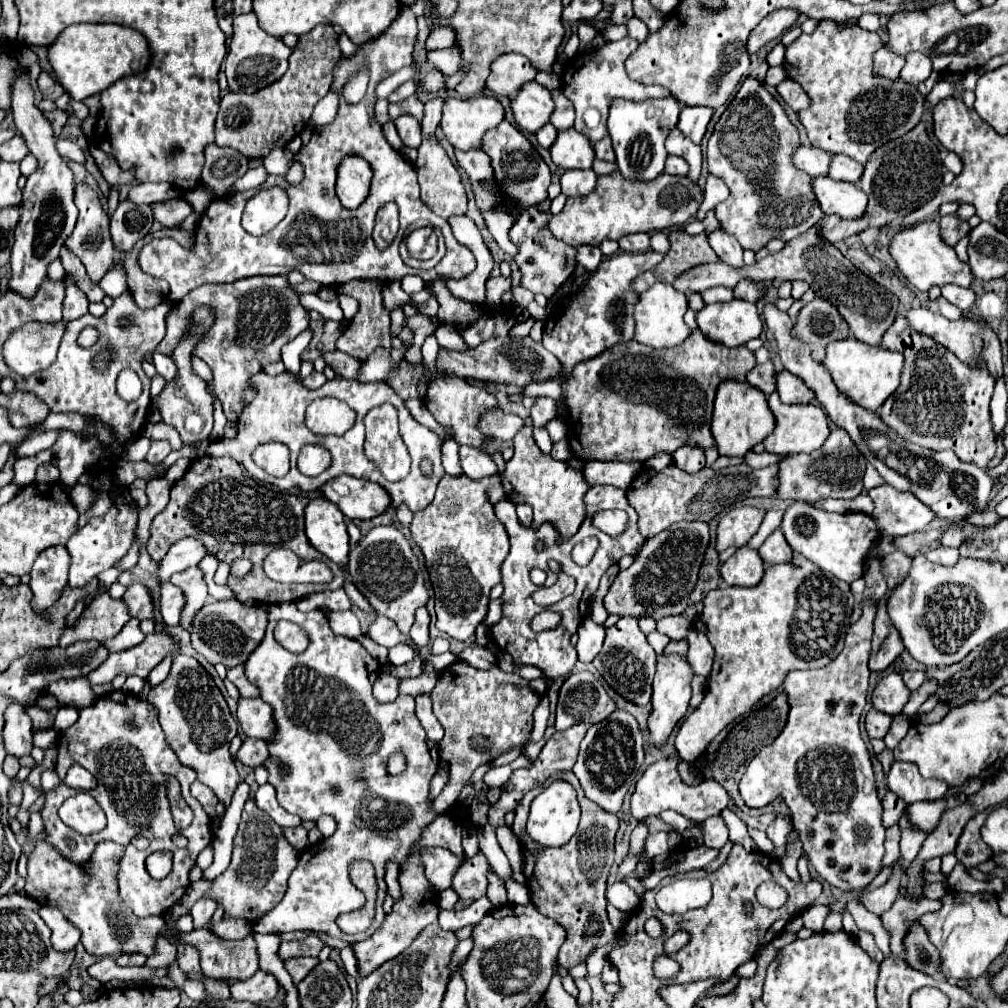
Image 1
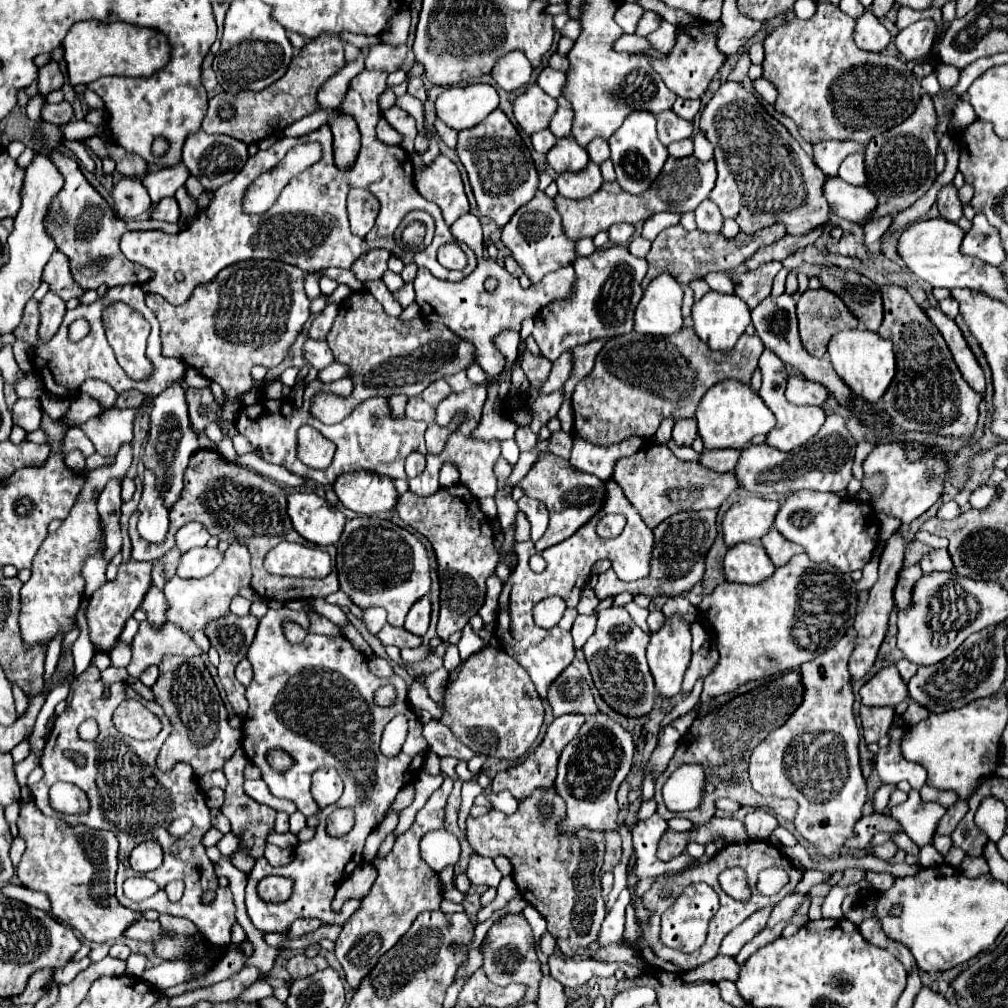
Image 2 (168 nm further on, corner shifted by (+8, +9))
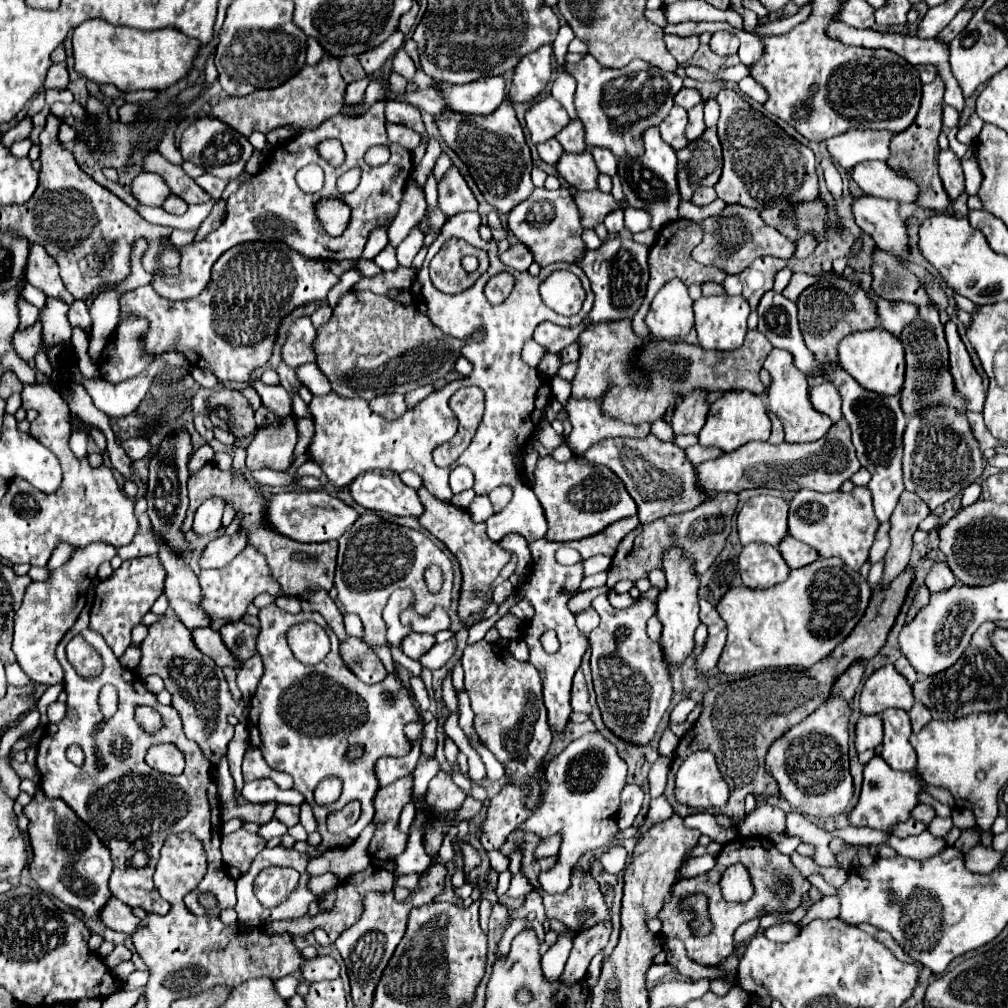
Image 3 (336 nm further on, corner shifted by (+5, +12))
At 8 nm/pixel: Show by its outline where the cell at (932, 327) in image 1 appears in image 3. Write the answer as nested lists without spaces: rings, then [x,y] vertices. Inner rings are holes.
[[[948,320],[944,324],[946,330],[946,340],[948,340],[948,348],[950,348],[950,372],[954,376],[954,384],[956,390],[968,398],[968,410],[972,412],[982,412],[984,406],[984,398],[986,398],[986,390],[982,386],[982,378],[976,372],[970,354],[958,334],[958,328],[952,320]]]

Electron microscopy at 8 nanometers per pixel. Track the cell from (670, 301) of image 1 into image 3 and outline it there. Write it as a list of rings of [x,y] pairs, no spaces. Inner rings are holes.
[[[674,278],[660,288],[646,314],[646,326],[652,336],[666,340],[678,340],[690,332],[694,326],[692,300],[682,280]]]

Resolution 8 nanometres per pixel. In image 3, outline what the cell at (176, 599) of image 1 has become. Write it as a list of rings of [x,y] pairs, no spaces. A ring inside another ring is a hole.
[[[246,546],[230,564],[226,564],[220,570],[202,570],[200,576],[200,588],[202,588],[202,600],[200,606],[208,614],[210,620],[226,620],[226,622],[236,622],[244,616],[248,604],[262,592],[268,592],[272,596],[280,596],[280,586],[272,580],[268,572],[268,564],[256,548]]]

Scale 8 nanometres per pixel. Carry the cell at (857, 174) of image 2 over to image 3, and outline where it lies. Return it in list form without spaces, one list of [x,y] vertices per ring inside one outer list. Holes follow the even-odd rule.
[[[860,162],[852,170],[854,182],[868,196],[888,198],[896,202],[914,202],[918,186],[908,178],[896,176],[884,162]]]

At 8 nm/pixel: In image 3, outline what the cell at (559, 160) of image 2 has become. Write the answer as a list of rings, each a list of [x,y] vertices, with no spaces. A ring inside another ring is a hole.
[[[588,150],[576,152],[576,154],[564,152],[560,156],[560,160],[556,162],[556,170],[558,170],[560,178],[564,178],[568,184],[576,186],[578,190],[594,190],[596,188],[598,168]]]

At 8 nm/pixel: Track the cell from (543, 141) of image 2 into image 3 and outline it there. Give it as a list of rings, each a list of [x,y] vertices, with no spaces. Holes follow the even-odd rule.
[[[552,138],[552,140],[544,142],[544,144],[538,144],[536,148],[538,148],[540,158],[542,158],[544,162],[548,162],[548,164],[556,164],[558,158],[562,156],[562,152],[564,152],[564,148],[560,148],[560,142],[558,142],[556,138]]]

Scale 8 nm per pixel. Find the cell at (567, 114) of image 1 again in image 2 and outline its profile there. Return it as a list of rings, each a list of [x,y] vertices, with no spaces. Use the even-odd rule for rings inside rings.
[[[559,97],[559,109],[549,125],[549,131],[557,137],[557,139],[563,139],[563,137],[569,137],[571,135],[571,127],[573,127],[573,109],[571,109],[571,103],[565,99],[565,97]]]

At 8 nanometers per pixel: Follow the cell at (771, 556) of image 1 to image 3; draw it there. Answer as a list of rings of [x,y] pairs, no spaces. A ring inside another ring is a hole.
[[[790,534],[784,536],[784,540],[778,544],[778,550],[780,550],[782,558],[786,560],[788,568],[800,568],[800,566],[806,566],[806,564],[810,564],[818,558],[814,548],[810,548],[808,544],[792,538]]]

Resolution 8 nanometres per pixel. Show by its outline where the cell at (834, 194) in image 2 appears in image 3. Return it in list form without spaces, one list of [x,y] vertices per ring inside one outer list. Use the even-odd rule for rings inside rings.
[[[862,194],[854,196],[852,212],[856,224],[872,236],[880,250],[890,250],[896,256],[908,252],[906,226],[898,216],[898,202]]]

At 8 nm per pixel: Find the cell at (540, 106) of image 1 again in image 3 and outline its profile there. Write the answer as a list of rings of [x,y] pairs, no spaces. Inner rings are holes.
[[[554,96],[538,100],[526,112],[526,126],[532,134],[532,142],[540,144],[554,138],[556,132],[560,132],[560,128],[568,124],[568,118],[570,116],[566,114],[564,106],[558,100],[554,100]]]

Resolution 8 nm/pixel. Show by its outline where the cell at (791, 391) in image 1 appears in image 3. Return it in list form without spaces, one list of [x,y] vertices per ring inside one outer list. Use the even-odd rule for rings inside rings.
[[[822,382],[818,386],[812,386],[808,390],[808,396],[810,396],[810,404],[818,412],[826,414],[830,420],[836,422],[836,420],[842,418],[842,412],[840,412],[842,400],[840,400],[840,394],[836,392],[836,388],[830,382]]]

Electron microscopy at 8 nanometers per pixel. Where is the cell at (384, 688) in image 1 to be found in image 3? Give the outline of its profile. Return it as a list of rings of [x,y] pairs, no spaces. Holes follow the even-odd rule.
[[[348,638],[346,642],[340,644],[340,652],[348,668],[352,668],[352,672],[356,672],[356,676],[362,682],[376,684],[376,682],[382,682],[382,678],[386,676],[386,668],[382,660],[362,640]]]

